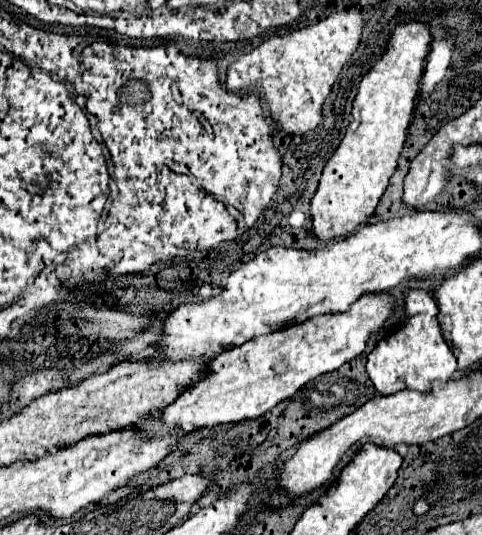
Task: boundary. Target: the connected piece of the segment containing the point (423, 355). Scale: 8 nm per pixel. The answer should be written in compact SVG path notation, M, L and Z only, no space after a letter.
M403 288L403 298L407 312L405 322L393 334L381 338L367 356L367 374L377 392L385 396L401 392L405 388L425 392L425 388L429 388L433 380L447 382L457 370L457 360L439 328L439 308L433 294L419 288Z

